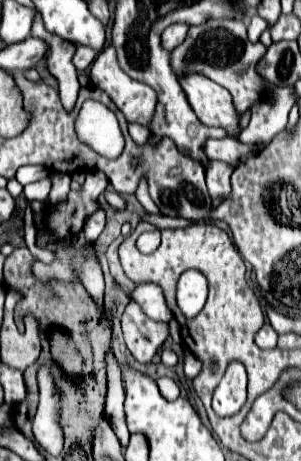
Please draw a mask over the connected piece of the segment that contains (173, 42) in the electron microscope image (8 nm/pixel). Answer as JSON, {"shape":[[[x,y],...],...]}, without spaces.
{"shape":[[[181,22],[167,26],[165,32],[163,32],[163,36],[161,36],[161,46],[163,46],[165,50],[177,48],[177,46],[185,40],[187,30],[189,30],[189,26],[185,26],[185,24],[181,24]]]}

